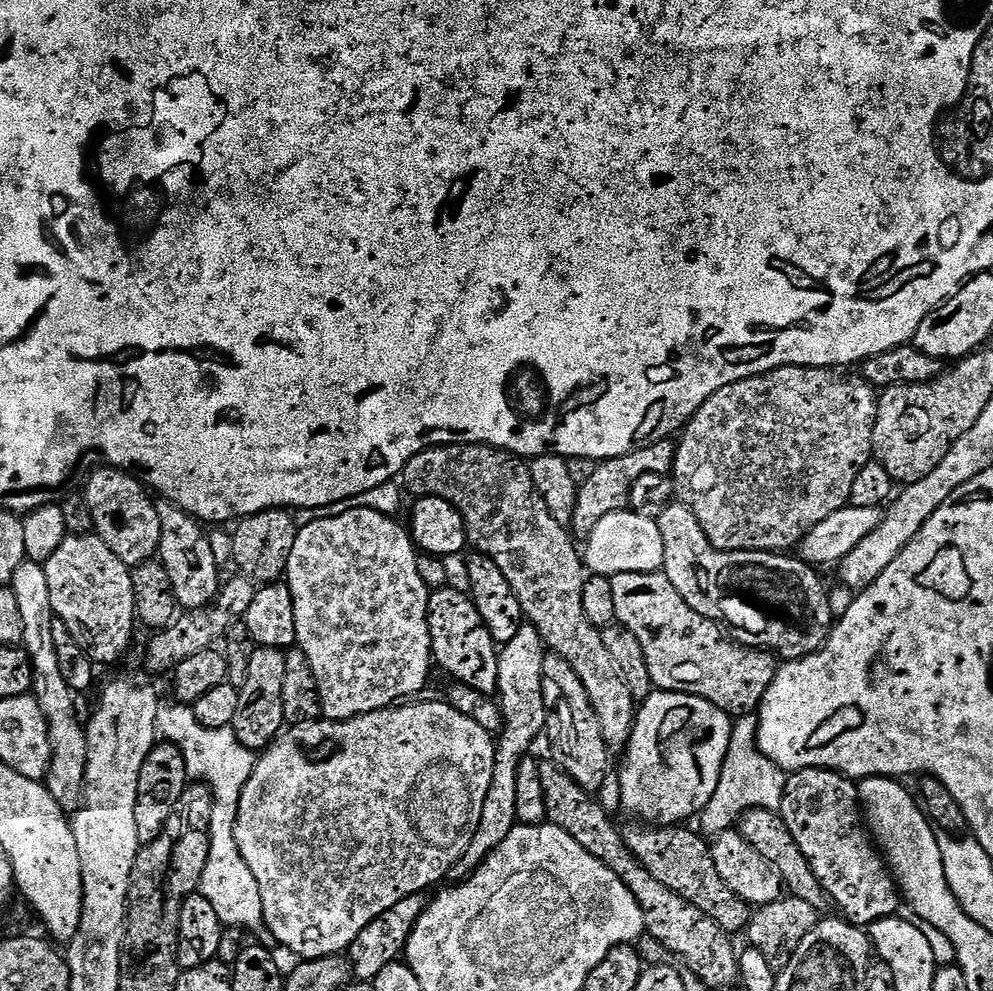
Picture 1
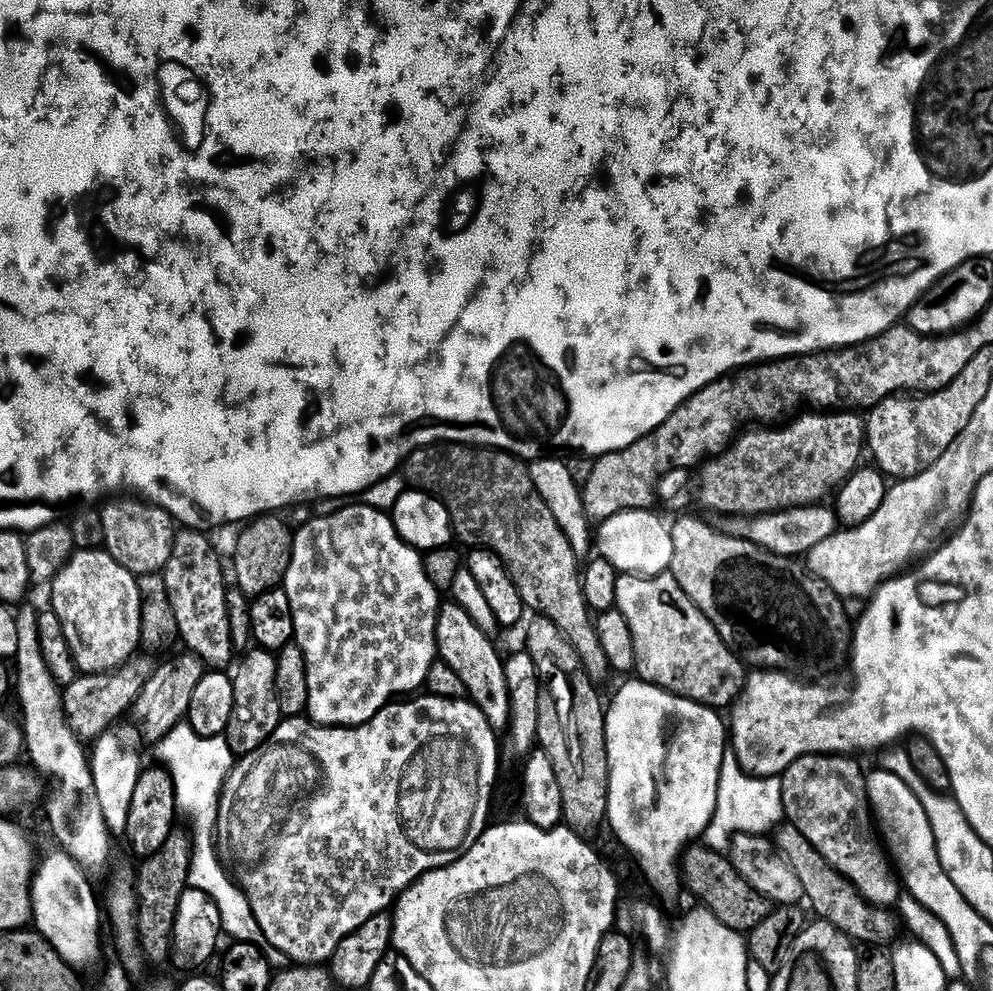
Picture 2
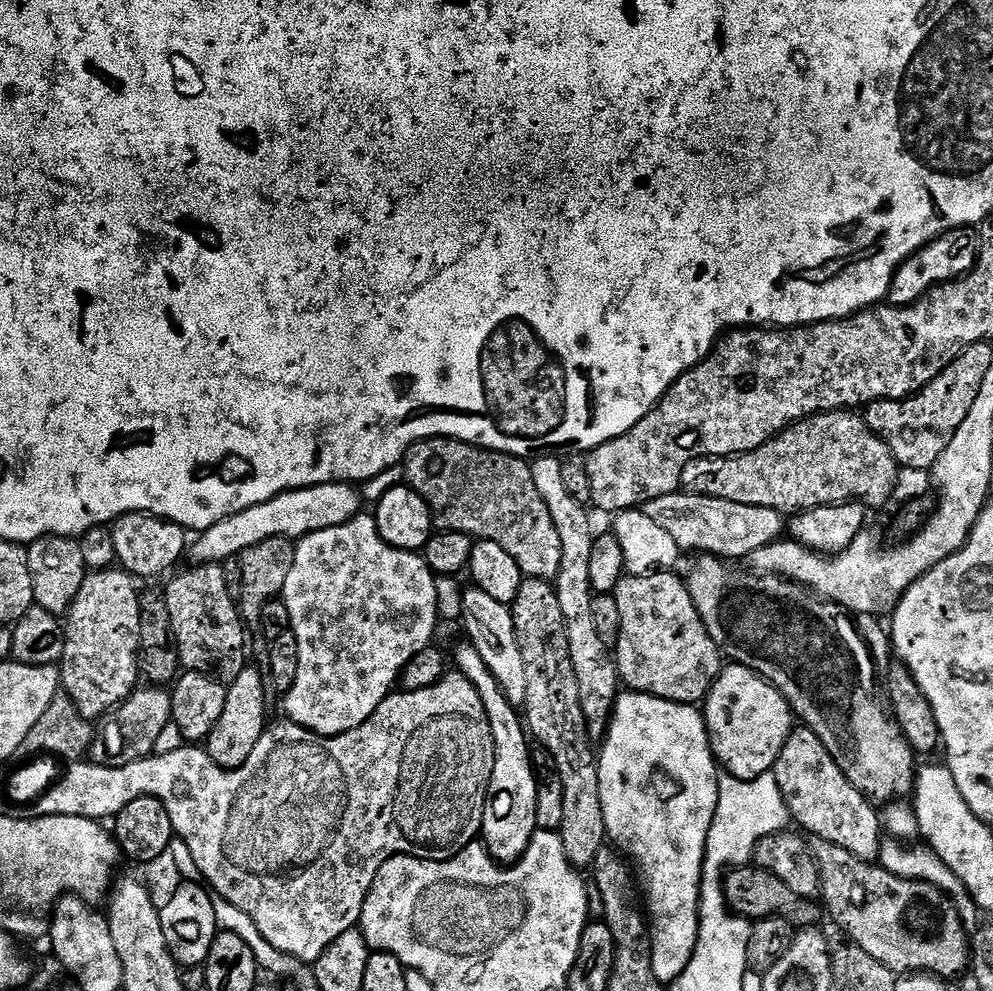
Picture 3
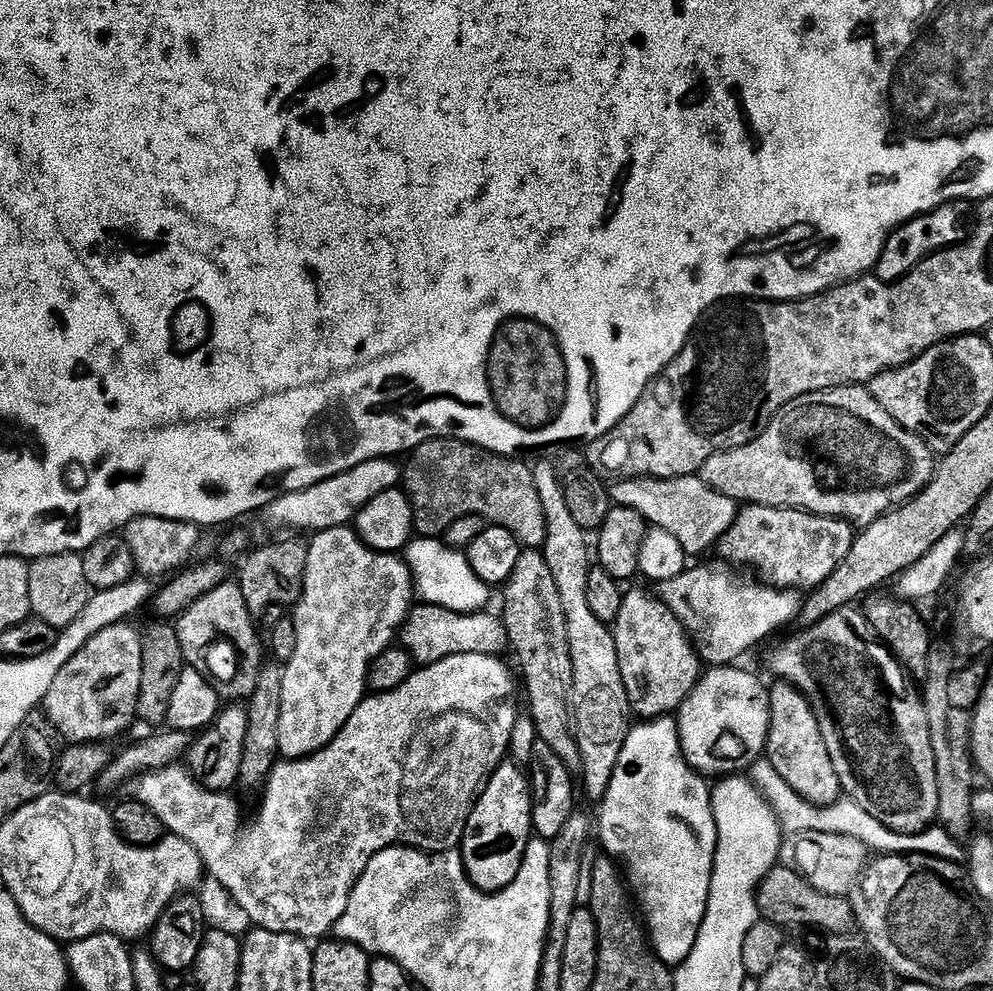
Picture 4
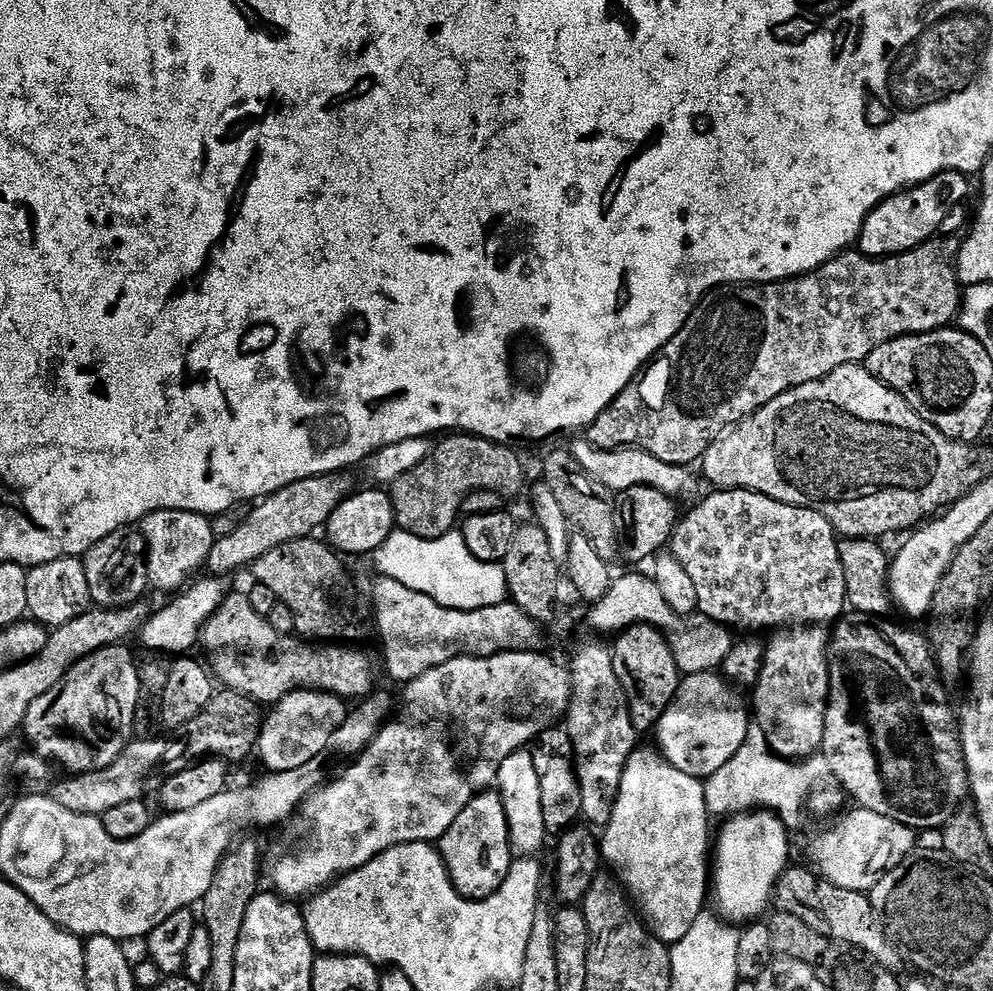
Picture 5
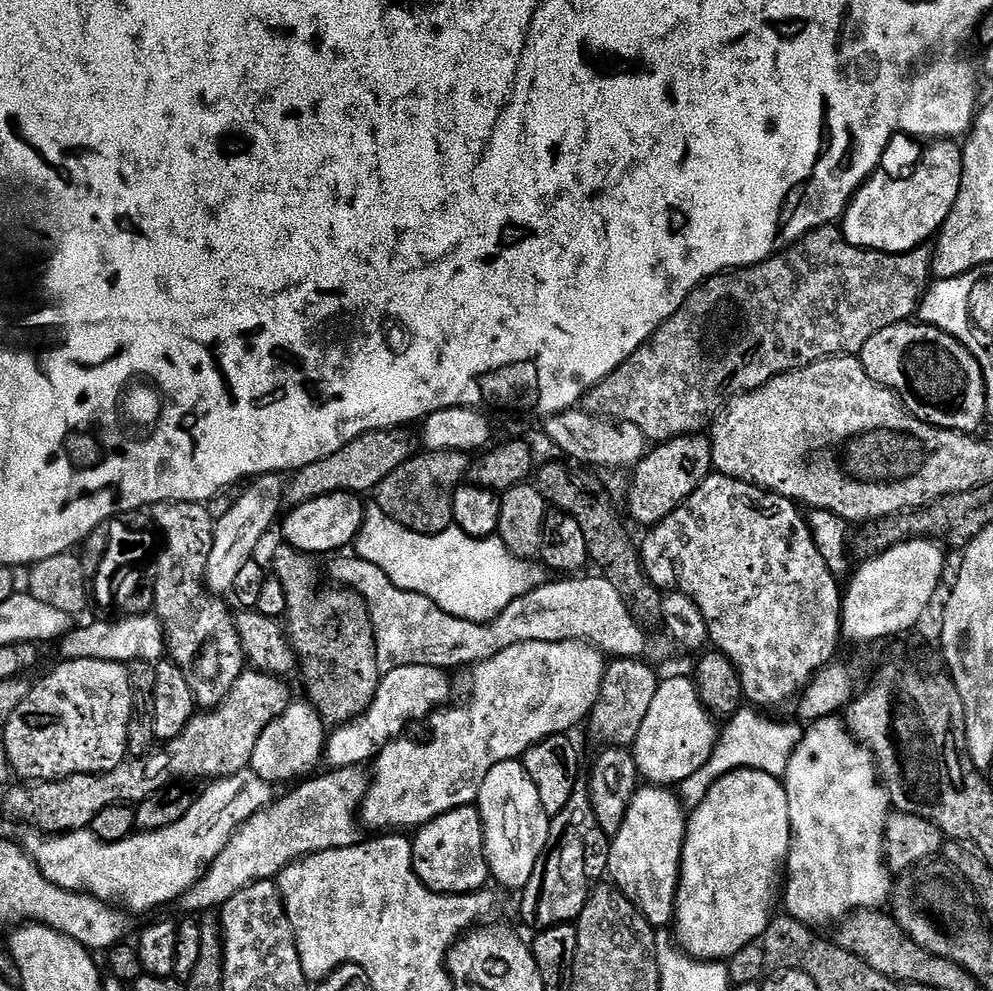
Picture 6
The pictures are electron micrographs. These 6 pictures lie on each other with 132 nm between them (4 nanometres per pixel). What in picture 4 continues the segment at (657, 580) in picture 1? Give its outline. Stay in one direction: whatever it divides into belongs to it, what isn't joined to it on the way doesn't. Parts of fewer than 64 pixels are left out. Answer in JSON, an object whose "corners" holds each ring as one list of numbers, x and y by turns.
{"corners":[[636,588,625,591,622,610,612,628,618,650,618,666,626,686,629,709,640,718,659,718,679,709,702,675,702,661,692,647,682,622,665,606,659,595]]}

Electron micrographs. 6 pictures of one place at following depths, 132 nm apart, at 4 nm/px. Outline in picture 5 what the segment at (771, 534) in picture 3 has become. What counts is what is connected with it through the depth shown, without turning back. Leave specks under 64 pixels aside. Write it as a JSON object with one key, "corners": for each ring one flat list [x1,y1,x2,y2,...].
{"corners":[[581,440,571,445,570,451,584,472,607,491,624,491,634,485,646,485,673,498,688,496,692,492,692,476,687,467,666,464,643,449,595,449,588,441]]}

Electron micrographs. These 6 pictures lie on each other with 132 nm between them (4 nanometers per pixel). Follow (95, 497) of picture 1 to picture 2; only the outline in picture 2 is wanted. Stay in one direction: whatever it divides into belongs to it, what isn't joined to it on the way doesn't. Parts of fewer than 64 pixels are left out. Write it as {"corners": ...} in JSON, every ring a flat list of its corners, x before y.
{"corners":[[140,498,128,499,132,500,116,500,100,512,102,527,106,529,104,548,114,558,114,562,130,570,137,578,155,572,163,573,170,562,178,525,165,508]]}

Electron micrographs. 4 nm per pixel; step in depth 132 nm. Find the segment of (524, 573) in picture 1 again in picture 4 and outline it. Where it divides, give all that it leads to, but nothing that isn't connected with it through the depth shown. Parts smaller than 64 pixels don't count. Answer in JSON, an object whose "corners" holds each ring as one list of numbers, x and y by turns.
{"corners":[[429,438,426,443,419,444,417,448,413,448,407,457,408,465,405,463,402,468,402,491,408,496,408,501,412,507,412,526,413,529,421,537,424,538,440,538,443,537,444,531,454,522,458,522,458,518,466,518,467,516,480,516,489,525,497,524,506,530,510,530,510,534,514,534,514,538,518,538,521,545,528,550,536,550,543,545,546,538,546,514,542,514,542,498,538,498,538,486,534,486,534,474,529,465,524,465,520,458,511,456,500,456,496,452,491,452,485,448,478,447,477,444,468,444,464,440,454,440,451,438]]}

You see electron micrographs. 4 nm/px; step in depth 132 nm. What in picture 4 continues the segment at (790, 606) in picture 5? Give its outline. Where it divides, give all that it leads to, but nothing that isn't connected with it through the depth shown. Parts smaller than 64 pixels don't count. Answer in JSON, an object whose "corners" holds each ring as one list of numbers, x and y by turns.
{"corners":[[744,504,737,511,730,530,718,545,719,559,732,566,753,564,760,571,759,579,771,587,781,590,815,590,823,584,830,574,846,558,854,539,853,525,847,520,837,520,830,516,815,516,813,512,801,512,798,508,771,508,761,504]]}

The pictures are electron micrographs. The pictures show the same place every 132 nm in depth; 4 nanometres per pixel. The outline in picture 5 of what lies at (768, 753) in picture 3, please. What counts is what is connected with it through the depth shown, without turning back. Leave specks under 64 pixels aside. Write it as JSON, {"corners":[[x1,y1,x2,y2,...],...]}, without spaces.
{"corners":[[703,672,693,676,684,676,680,687,668,707,654,725,656,731,656,744,661,756,668,761,670,766,682,770,682,774,697,778,707,778,722,770,724,766,737,754,740,747,750,737,750,712,746,707,746,700,739,696,728,684,723,675]]}

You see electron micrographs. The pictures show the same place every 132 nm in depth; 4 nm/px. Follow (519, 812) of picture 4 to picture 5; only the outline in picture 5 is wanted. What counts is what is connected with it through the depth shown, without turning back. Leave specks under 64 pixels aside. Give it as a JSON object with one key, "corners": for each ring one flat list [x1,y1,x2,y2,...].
{"corners":[[488,790,475,796,466,806,466,810,462,810,458,818,454,818,454,826,450,826,450,830,446,830,446,834,438,842,438,851,448,867,452,885,464,899,484,900,503,886,510,865,507,840,504,807,495,791]]}

